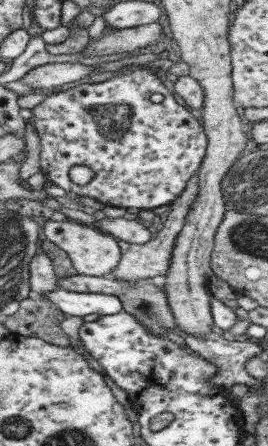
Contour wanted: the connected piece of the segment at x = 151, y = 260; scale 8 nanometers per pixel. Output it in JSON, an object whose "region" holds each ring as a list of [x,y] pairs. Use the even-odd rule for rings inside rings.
{"region":[[[197,171],[185,184],[183,190],[178,197],[170,201],[168,205],[169,214],[162,228],[157,232],[154,239],[150,239],[147,243],[133,244],[116,238],[119,250],[121,250],[121,259],[117,263],[117,267],[109,273],[110,279],[123,280],[128,282],[146,282],[150,278],[163,277],[167,267],[169,267],[169,259],[171,259],[171,249],[173,249],[173,241],[177,237],[178,231],[183,227],[189,206],[193,203],[197,195]]]}

